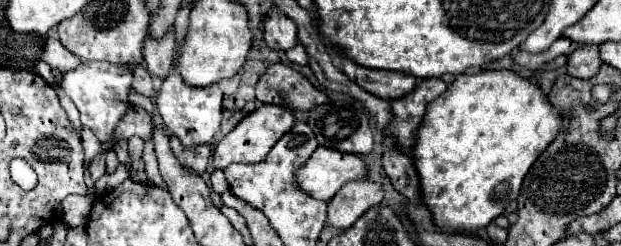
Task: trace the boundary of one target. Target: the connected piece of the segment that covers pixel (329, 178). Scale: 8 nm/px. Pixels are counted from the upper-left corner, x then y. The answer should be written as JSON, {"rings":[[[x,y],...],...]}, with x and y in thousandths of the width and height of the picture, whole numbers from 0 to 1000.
{"rings":[[[512,598],[480,695],[480,752],[506,809],[531,817],[554,744],[593,728],[593,679],[576,630]]]}

